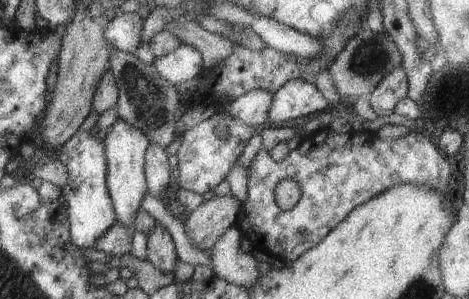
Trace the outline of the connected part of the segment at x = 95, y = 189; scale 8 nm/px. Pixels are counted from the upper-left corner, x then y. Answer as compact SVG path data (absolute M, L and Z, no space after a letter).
M76 131L58 150L60 160L68 172L67 182L60 188L68 214L70 242L78 248L94 248L96 240L116 222L106 186L106 163L103 141L95 138L94 131Z

